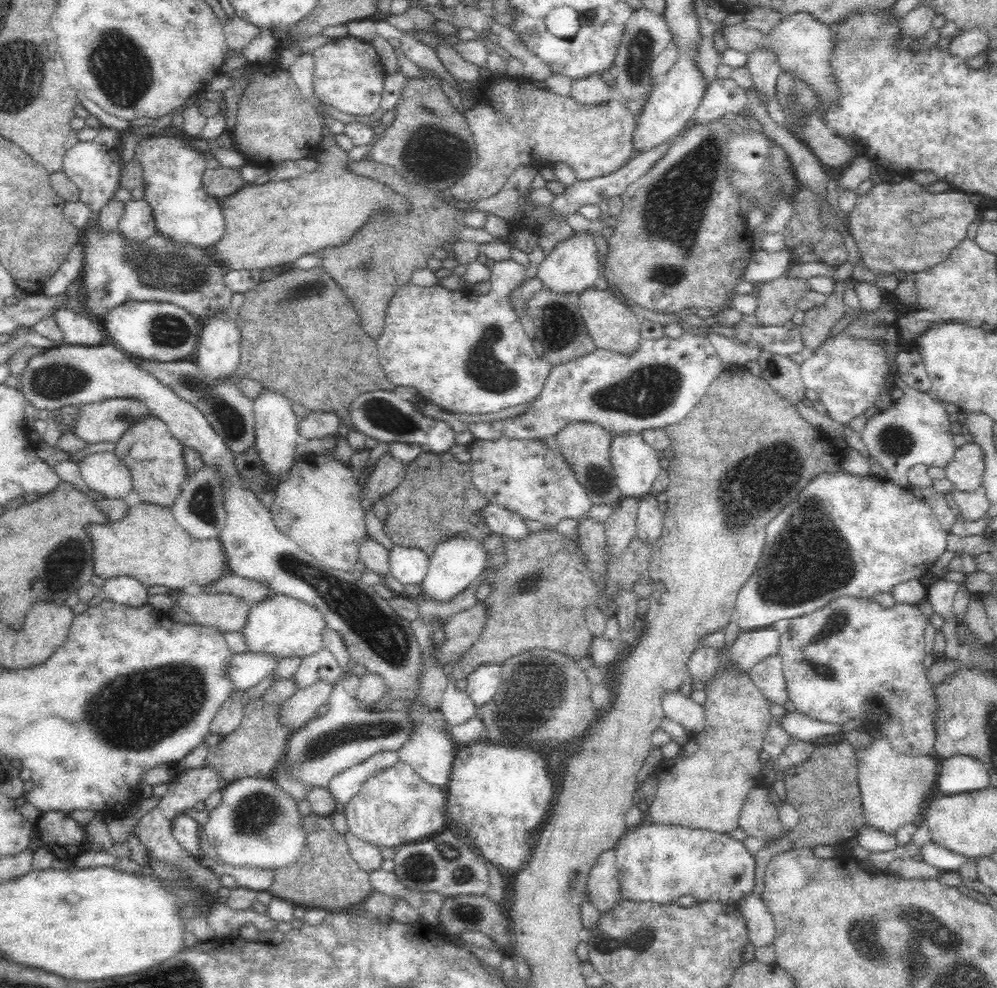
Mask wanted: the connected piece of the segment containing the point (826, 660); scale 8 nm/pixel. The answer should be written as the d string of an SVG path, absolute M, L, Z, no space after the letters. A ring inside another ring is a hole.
M841 596L828 602L826 606L820 607L814 612L791 618L788 632L780 636L780 646L778 646L778 655L782 659L784 679L786 679L789 700L795 705L796 711L822 722L842 725L844 722L850 722L850 720L860 718L861 716L861 718L864 718L868 722L874 734L881 733L888 739L892 750L898 754L905 754L906 756L930 754L931 756L935 756L934 742L936 742L938 699L936 699L936 693L934 693L934 684L930 683L928 675L926 675L927 667L925 665L929 657L926 655L926 646L924 645L925 628L925 617L922 615L917 605L894 603L894 606L885 608L880 605L874 597Z

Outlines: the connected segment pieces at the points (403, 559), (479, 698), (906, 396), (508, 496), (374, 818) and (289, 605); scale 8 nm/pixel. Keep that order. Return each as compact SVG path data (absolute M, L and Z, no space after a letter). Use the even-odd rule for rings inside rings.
M392 546L389 551L390 571L400 584L420 584L428 572L430 558L419 549Z
M484 663L477 666L466 678L466 692L477 707L494 698L501 681L501 664Z
M901 384L903 396L898 400L893 400L886 410L879 410L867 419L866 425L861 430L861 439L864 446L868 449L870 456L876 458L880 466L887 472L886 478L894 484L904 488L908 484L907 472L914 464L925 464L928 467L938 467L945 469L946 465L952 460L957 446L954 443L954 435L950 431L950 420L948 413L940 401L932 399L928 393L918 391Z
M474 438L468 448L471 454L468 463L476 491L484 495L488 503L508 508L522 519L557 527L565 519L582 519L593 506L566 457L556 449L552 439Z
M400 760L396 762L395 766L390 766L378 774L368 777L356 796L353 796L352 800L349 800L341 810L345 812L347 827L354 836L374 846L393 849L433 836L435 833L443 831L448 822L446 820L446 792L444 789L424 782L408 764L404 764Z
M272 594L266 600L253 604L248 611L248 620L242 632L248 652L269 654L273 658L305 657L323 646L322 630L326 621L315 608L286 595Z

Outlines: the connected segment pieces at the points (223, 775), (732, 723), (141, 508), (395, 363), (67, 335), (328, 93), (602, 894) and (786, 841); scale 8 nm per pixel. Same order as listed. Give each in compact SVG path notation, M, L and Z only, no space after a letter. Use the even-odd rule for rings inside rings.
M264 695L252 698L243 708L241 723L214 747L210 748L203 766L216 770L223 785L238 778L270 778L287 750L290 727L278 721L281 704L272 705Z
M726 663L723 667L720 667L704 689L707 694L705 701L702 704L705 712L704 728L700 732L692 734L691 738L681 745L680 752L678 752L673 759L663 757L663 759L658 762L654 768L653 772L658 776L657 792L652 804L648 805L649 810L646 817L650 818L650 821L654 823L680 823L682 826L694 829L729 833L731 830L738 828L738 816L740 816L740 810L742 810L744 800L748 798L748 792L750 792L754 786L763 785L763 764L760 762L758 754L760 754L760 751L763 750L763 740L766 729L770 726L774 719L772 715L770 715L770 710L768 709L769 700L764 697L764 695L760 692L760 689L756 688L756 685L754 685L754 681L752 681L749 673L746 673L746 671L742 669L738 669L738 667L734 667L732 663Z
M140 502L128 509L128 514L120 521L111 521L108 525L92 524L87 528L94 545L94 569L93 574L103 580L126 575L134 577L144 585L165 586L168 589L188 588L192 584L196 586L208 586L212 582L218 582L228 568L228 558L222 546L222 541L217 538L212 540L197 540L191 538L188 532L176 522L173 510L168 506L146 504Z
M511 258L508 260L496 261L491 268L491 277L489 280L492 282L492 289L488 294L477 295L473 291L468 289L456 290L451 292L441 286L428 286L423 288L422 286L416 286L416 284L406 284L402 286L396 294L390 299L387 304L385 312L385 327L382 334L375 340L378 360L381 364L381 370L384 372L384 376L390 381L394 387L396 386L412 386L416 388L421 400L426 402L432 402L449 411L450 413L458 414L490 414L491 412L498 412L510 406L516 406L518 404L527 404L533 401L543 388L543 384L548 378L553 364L550 361L546 361L543 357L536 354L536 350L532 345L532 340L521 325L520 319L516 314L516 311L509 303L509 295L519 286L523 285L526 281L525 277L526 268L523 268L521 264L518 264Z
M58 309L54 319L63 332L62 342L66 345L100 346L107 342L103 323L94 323L74 309Z
M348 36L330 40L314 50L314 93L323 104L364 117L380 108L386 72L373 44Z
M615 849L599 854L587 876L587 898L601 913L610 910L620 899L620 880L617 876Z
M846 741L824 746L816 745L808 760L786 769L779 776L785 784L787 801L800 810L801 820L790 829L786 837L772 841L770 845L756 852L754 896L761 899L765 884L765 870L773 856L801 846L815 847L817 844L828 844L839 847L840 843L855 837L858 829L865 826L855 752L855 748Z

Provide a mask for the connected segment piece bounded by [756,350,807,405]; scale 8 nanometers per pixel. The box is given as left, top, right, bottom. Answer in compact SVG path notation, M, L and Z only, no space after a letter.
M762 350L756 361L761 368L761 378L782 398L794 405L802 403L807 388L801 379L798 363L790 356L782 356L767 350Z

